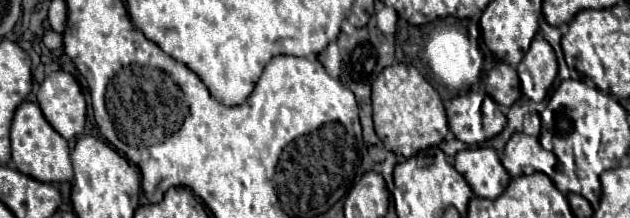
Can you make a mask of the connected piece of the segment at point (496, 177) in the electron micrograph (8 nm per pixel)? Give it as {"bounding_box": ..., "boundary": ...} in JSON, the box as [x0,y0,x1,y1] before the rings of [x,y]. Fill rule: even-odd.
{"bounding_box":[454,147,510,199],"boundary":[[[492,147],[460,151],[454,167],[466,177],[472,191],[484,199],[496,199],[510,181],[508,171],[502,167],[498,153]]]}

